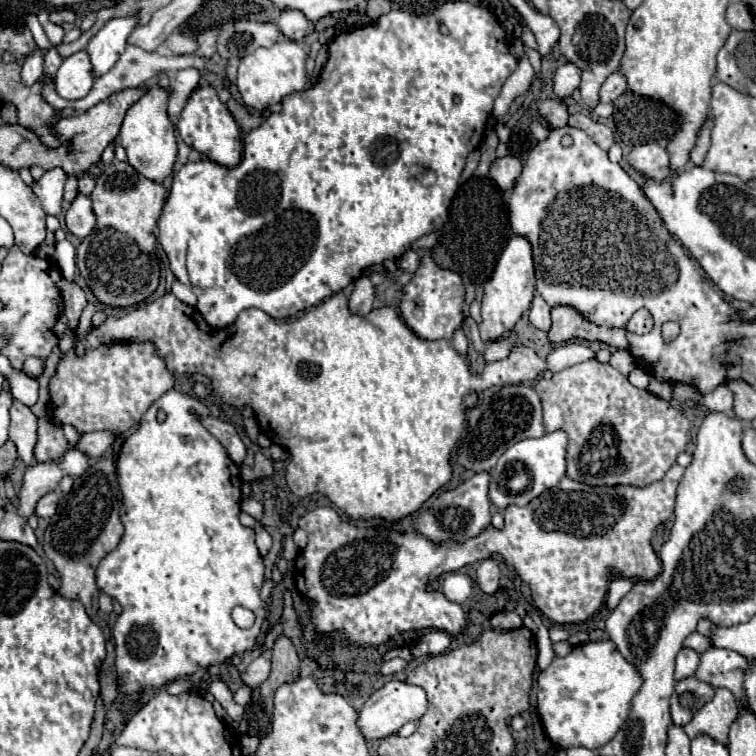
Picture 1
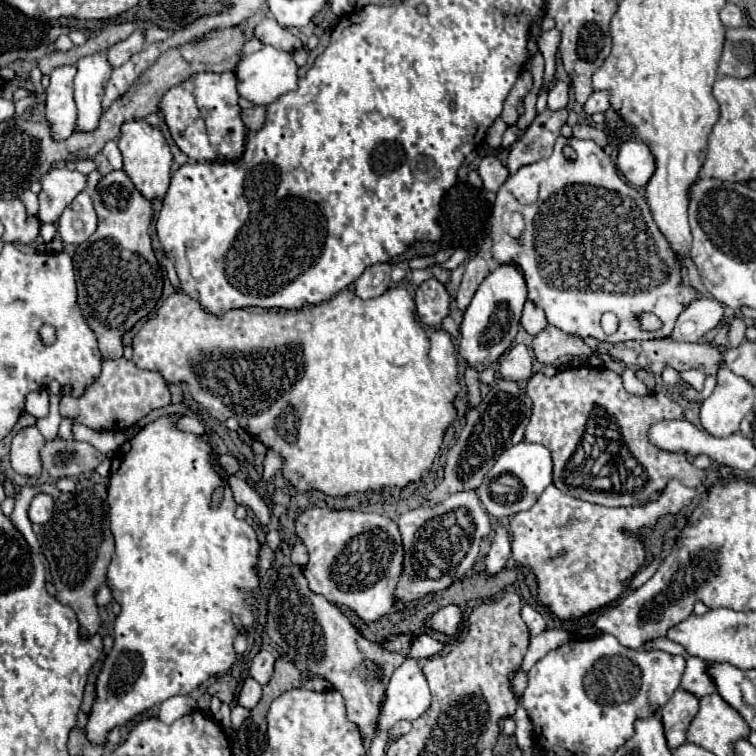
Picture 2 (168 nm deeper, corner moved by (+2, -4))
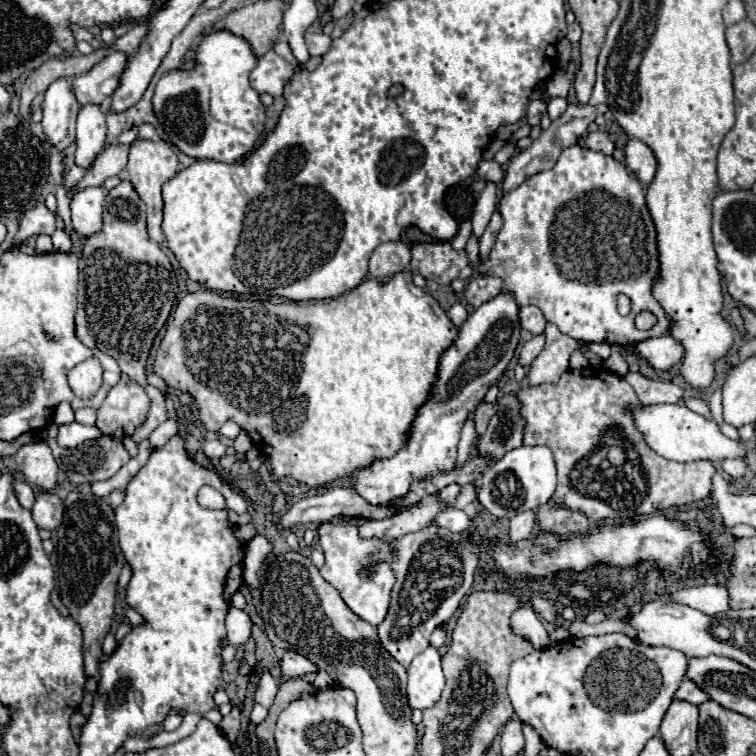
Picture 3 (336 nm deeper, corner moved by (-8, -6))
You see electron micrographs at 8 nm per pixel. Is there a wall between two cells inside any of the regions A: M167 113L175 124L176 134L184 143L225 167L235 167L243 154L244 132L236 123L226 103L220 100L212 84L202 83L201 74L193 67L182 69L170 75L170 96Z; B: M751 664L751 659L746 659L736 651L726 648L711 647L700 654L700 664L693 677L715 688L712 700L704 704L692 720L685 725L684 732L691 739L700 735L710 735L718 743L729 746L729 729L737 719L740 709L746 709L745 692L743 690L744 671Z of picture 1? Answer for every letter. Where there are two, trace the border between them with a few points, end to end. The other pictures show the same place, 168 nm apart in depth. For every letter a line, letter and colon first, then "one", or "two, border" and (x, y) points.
A: two, border (201, 82), (187, 97), (175, 123)
B: two, border (715, 688), (725, 687), (740, 708)

